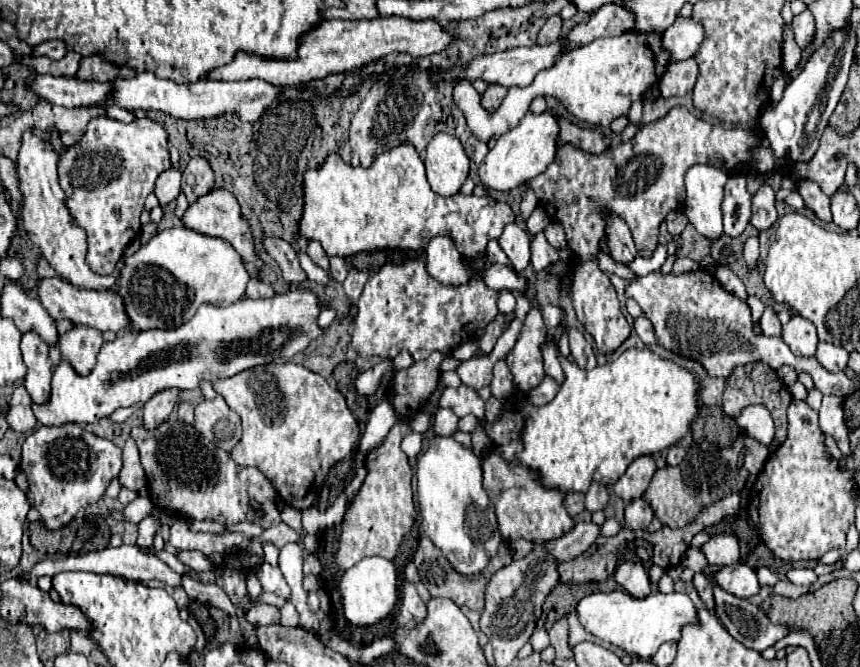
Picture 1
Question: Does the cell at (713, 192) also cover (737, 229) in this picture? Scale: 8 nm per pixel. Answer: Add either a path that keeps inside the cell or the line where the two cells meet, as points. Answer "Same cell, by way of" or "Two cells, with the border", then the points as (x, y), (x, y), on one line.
Two cells, with the border (724, 232), (722, 224), (721, 203), (722, 200), (724, 200), (724, 186), (727, 182), (729, 174)

